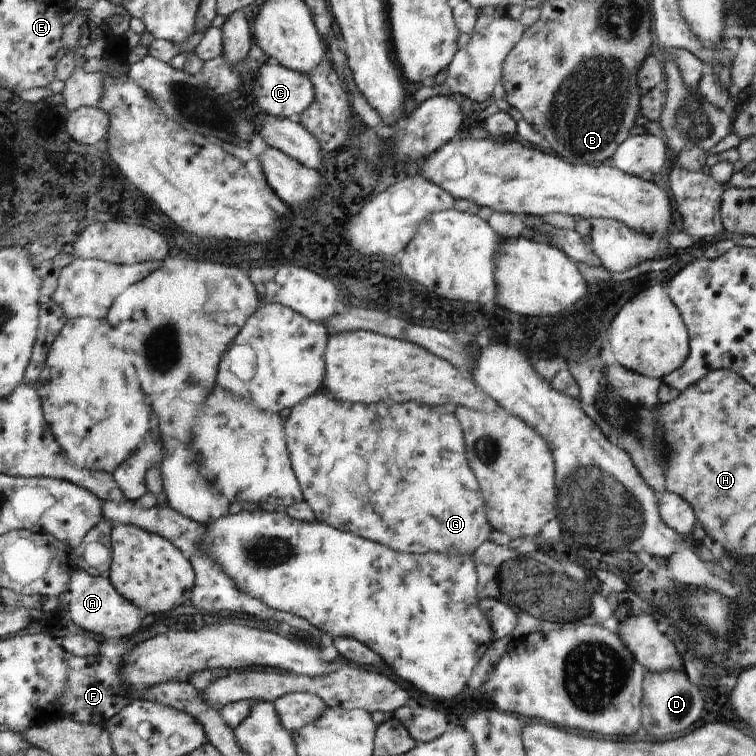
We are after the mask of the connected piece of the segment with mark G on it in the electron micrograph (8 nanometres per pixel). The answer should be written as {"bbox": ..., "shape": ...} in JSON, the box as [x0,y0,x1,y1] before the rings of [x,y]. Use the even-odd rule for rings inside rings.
{"bbox":[284,394,490,556],"shape":[[[314,394],[295,404],[292,412],[284,424],[284,434],[286,434],[286,444],[292,470],[297,481],[302,486],[304,500],[310,505],[316,520],[321,523],[331,525],[332,528],[348,531],[352,534],[364,537],[365,539],[376,540],[378,544],[384,544],[392,550],[400,552],[438,553],[450,556],[466,556],[476,552],[488,538],[490,538],[490,524],[486,520],[487,508],[482,496],[480,486],[468,466],[465,455],[464,436],[460,423],[452,407],[428,406],[415,402],[399,403],[394,400],[381,400],[372,404],[351,403],[350,401],[339,401],[338,399],[328,399],[324,394]]]}

